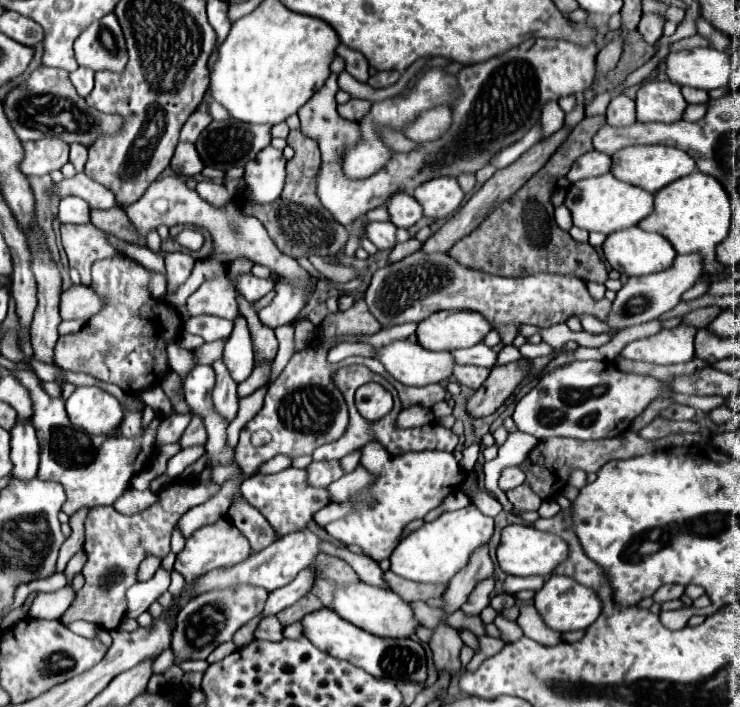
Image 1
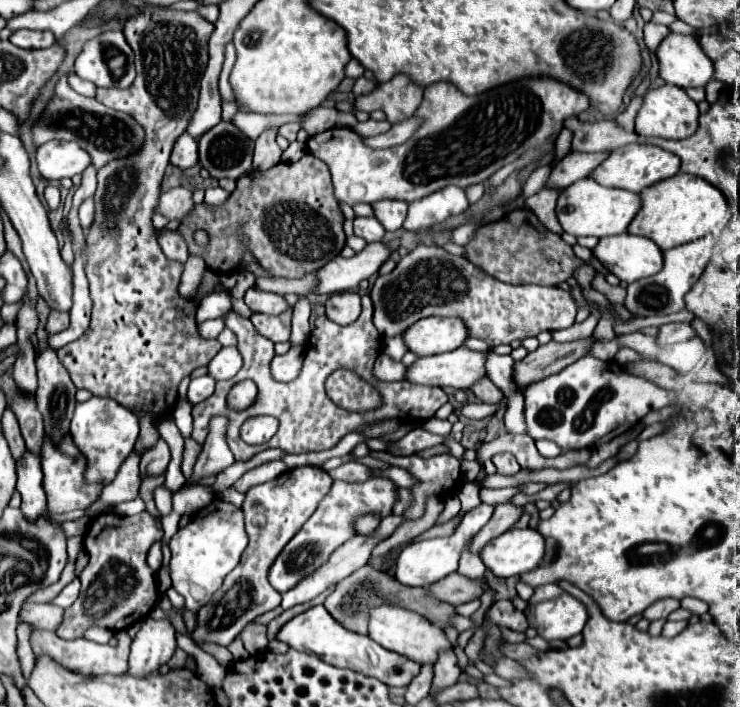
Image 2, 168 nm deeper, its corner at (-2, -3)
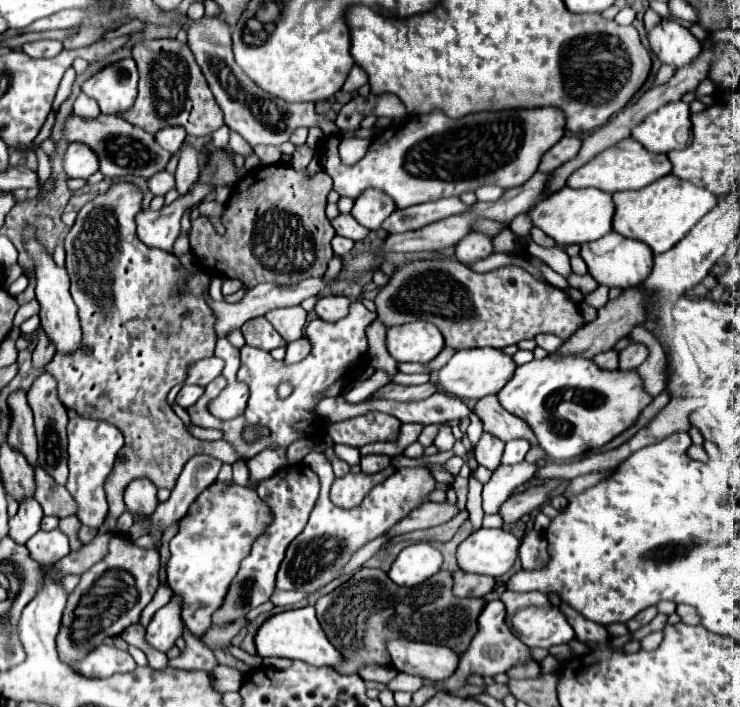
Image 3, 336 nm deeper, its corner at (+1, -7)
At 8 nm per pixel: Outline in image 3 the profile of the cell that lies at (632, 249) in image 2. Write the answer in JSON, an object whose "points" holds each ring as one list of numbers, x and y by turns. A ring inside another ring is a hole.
{"points":[[615,231,603,235,603,239,583,243,581,245,581,257,587,263,589,275,599,285,617,287,617,289,627,289,627,287,643,283,653,269,653,251,645,243,635,241,635,239,627,239]]}

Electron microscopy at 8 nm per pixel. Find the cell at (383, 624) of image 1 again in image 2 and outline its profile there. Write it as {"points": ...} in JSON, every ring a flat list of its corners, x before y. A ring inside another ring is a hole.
{"points":[[388,603,378,605,378,607,370,607,370,611,368,611,368,637,374,639,376,643,380,643,384,649,406,655,412,661,418,661,422,665,436,663,438,651,450,647,450,641,446,639,446,635,440,627,426,621,422,615,418,615,414,611,408,611,404,607,394,607]]}

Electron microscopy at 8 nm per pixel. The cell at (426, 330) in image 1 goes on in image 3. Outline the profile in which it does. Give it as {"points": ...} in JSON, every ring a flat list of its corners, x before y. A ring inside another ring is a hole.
{"points":[[415,321,387,329,389,355,397,363,427,363,443,349,443,335,427,321]]}

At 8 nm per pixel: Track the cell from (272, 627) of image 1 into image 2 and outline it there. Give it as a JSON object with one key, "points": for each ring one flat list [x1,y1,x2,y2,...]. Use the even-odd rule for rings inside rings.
{"points":[[248,623,242,631,242,641,244,647,250,655,256,655,264,649,268,649,268,637,266,637,266,625,258,625,258,623]]}

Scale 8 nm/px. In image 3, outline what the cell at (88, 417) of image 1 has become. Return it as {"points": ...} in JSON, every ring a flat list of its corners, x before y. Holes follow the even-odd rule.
{"points":[[85,417,71,419,67,425,67,435,69,435,69,447,67,447,69,481,65,487,73,495,77,507,79,507,79,511,77,511,79,521,87,527,99,529,107,515,107,499,105,499,103,483,105,483,107,475,111,473,115,457,117,457,119,449,123,447,125,439,115,425,95,421,95,419,85,419]]}

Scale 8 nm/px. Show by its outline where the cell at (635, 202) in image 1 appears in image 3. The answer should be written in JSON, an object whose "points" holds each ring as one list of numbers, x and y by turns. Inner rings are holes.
{"points":[[563,187,561,191,543,199,543,203,539,203,539,207,535,207,535,211,531,213,531,219,533,219,535,227,539,227,543,233,547,233,557,243,581,245,581,243,595,241,595,239,603,237,605,233,609,233,613,213,615,213,615,205,613,205,609,193,603,193,593,187,587,187,587,189]]}

